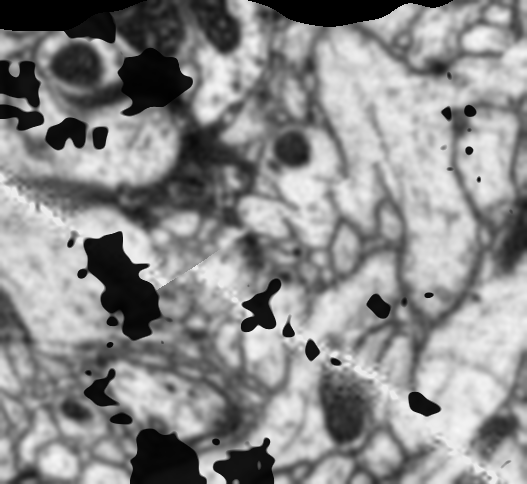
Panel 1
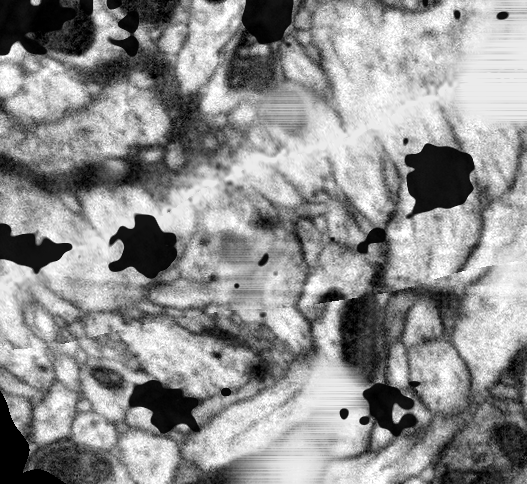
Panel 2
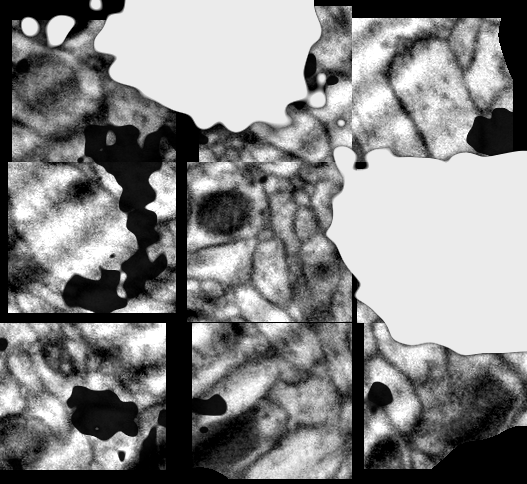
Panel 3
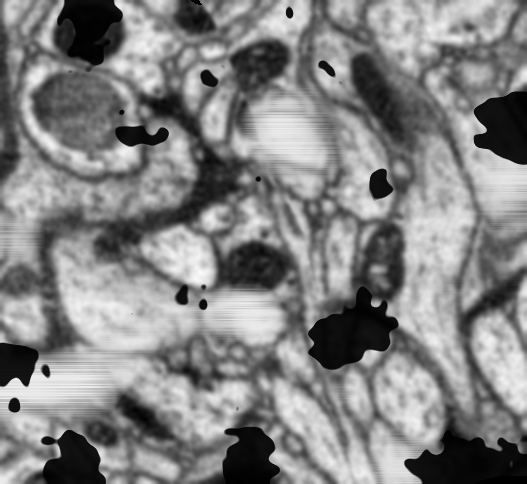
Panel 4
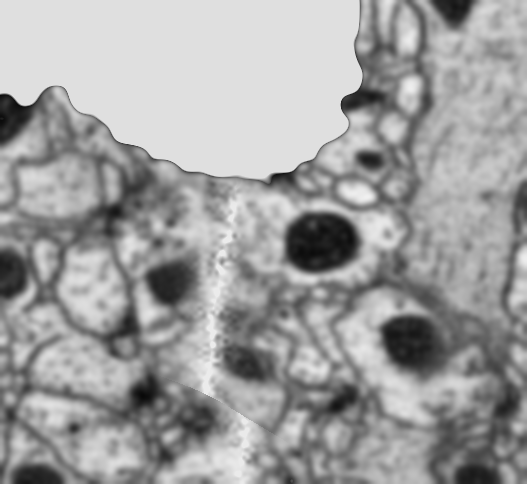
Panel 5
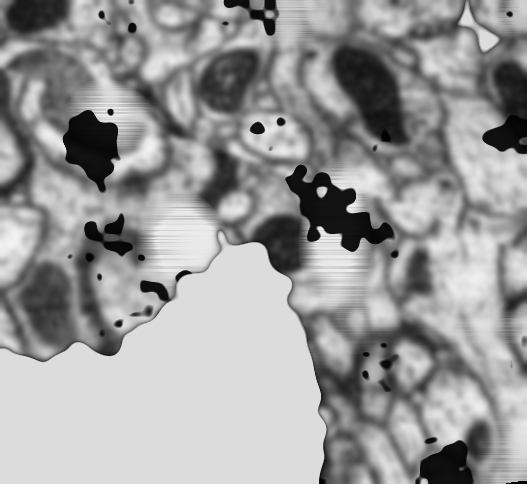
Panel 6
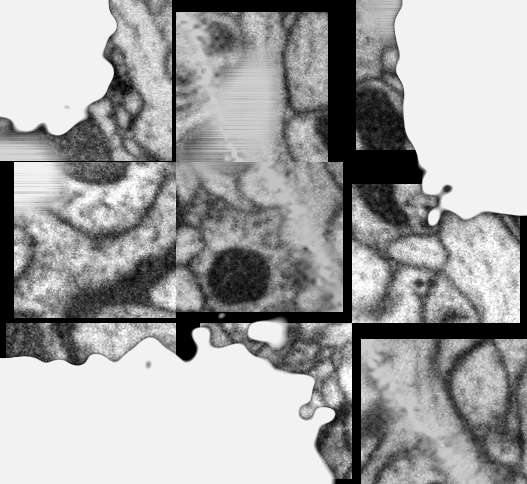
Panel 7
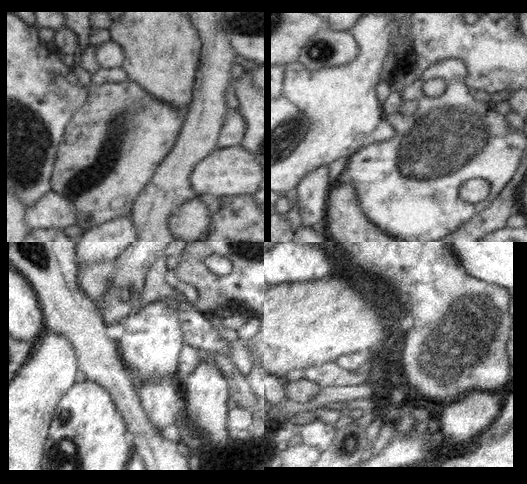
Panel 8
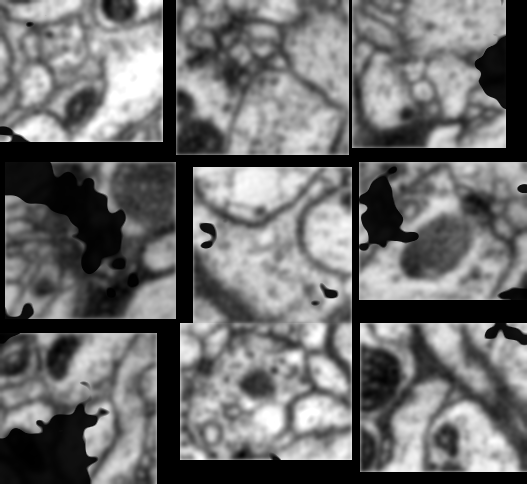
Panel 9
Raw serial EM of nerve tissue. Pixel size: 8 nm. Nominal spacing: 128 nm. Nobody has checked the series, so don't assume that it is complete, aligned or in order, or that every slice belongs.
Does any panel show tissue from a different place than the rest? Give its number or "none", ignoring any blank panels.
5

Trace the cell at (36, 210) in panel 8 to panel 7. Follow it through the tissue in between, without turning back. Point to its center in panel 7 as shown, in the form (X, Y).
(425, 251)

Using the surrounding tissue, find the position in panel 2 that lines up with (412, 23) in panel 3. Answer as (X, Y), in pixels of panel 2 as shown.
(443, 69)

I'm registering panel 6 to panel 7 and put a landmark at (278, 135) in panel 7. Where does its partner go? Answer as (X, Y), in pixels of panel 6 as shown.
(307, 79)

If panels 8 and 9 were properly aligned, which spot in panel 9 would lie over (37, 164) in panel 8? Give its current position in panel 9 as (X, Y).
(17, 340)

